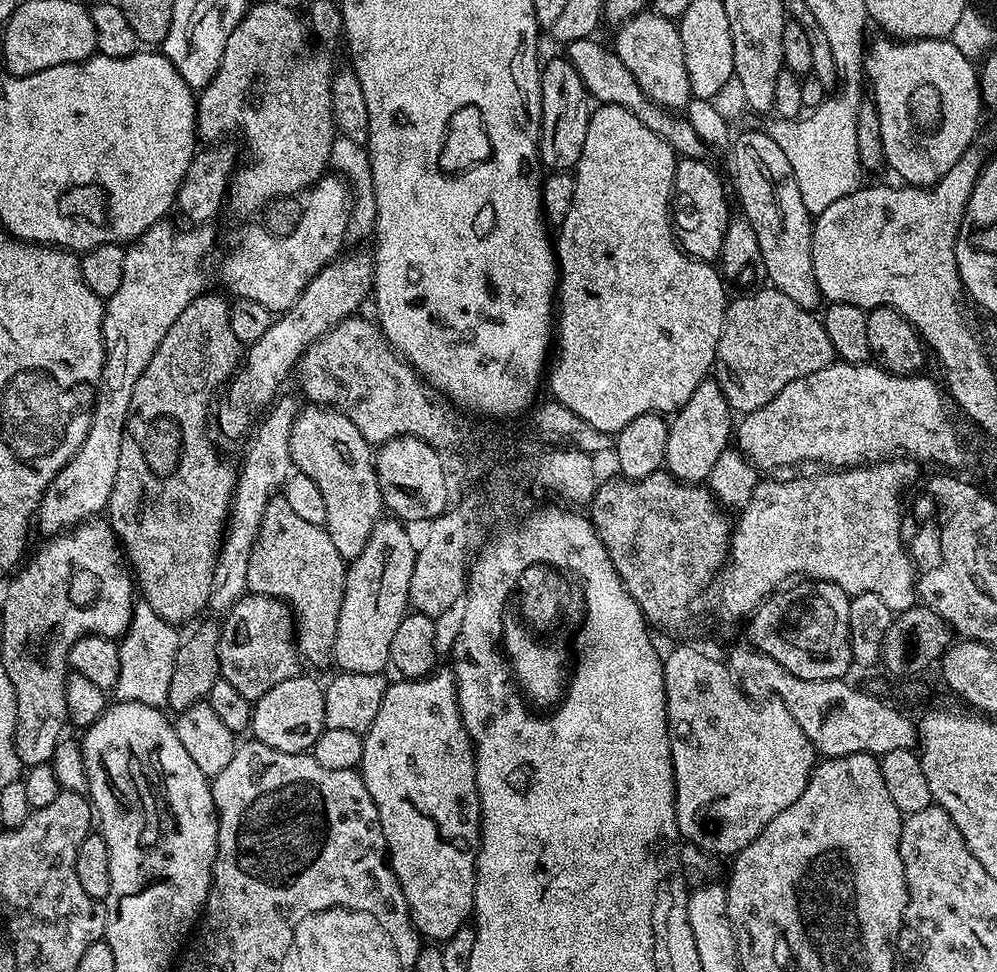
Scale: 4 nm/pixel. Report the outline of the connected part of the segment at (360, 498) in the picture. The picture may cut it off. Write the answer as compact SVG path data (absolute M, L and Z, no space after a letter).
M309 403L296 415L290 434L290 454L295 471L306 474L306 478L318 486L326 502L323 527L330 534L330 542L334 542L345 562L356 560L385 511L376 477L373 445L358 434L358 426L354 426L346 414Z

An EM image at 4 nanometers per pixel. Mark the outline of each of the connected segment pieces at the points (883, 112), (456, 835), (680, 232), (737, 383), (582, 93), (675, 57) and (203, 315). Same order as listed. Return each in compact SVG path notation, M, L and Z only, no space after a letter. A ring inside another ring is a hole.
M880 38L867 45L864 58L864 75L867 87L872 87L870 99L876 106L878 122L882 126L882 146L884 158L889 169L893 168L901 176L903 183L908 186L931 186L937 184L945 174L962 158L962 154L969 147L956 144L956 140L936 140L932 148L928 148L928 88L920 92L920 88L912 88L912 84L928 84L928 80L972 80L973 74L978 72L977 65L969 56L962 54L958 46L951 39L943 40L905 40L897 42L892 38Z
M437 670L429 674L429 676L423 676L417 680L405 680L403 678L389 683L386 690L386 698L382 698L382 706L378 710L378 714L374 717L374 722L369 726L367 732L363 733L364 745L362 746L362 762L358 769L361 776L364 778L364 785L366 790L370 790L370 798L374 798L374 806L378 806L378 818L382 822L382 834L386 838L386 846L388 847L388 863L392 865L394 874L398 878L398 882L402 886L402 894L406 894L406 902L409 904L410 918L413 925L419 932L421 937L427 938L432 942L445 942L450 939L456 930L469 923L470 917L474 912L474 905L476 902L476 854L475 849L480 847L480 795L476 792L476 755L472 749L472 740L468 736L466 726L462 722L462 714L460 713L460 707L458 706L458 698L456 697L456 677L452 675L448 670Z
M677 159L670 219L676 234L676 243L691 259L716 262L719 261L722 242L726 238L730 211L728 212L728 196L724 193L724 184L708 163L707 159Z
M763 286L749 296L729 299L716 347L714 378L733 413L747 414L766 406L790 382L814 374L837 359L830 334L809 309L790 302L777 288Z
M567 58L552 60L540 70L542 118L540 119L540 162L548 170L572 170L582 158L590 115L590 97L578 70Z
M643 10L619 25L614 33L616 33L616 44L614 43L616 56L622 58L626 70L630 70L630 74L634 74L642 91L656 104L661 104L663 108L687 109L688 101L693 99L693 94L690 90L690 78L686 74L686 58L682 54L682 38L677 21L667 16L659 16L657 12L651 10Z
M201 294L193 298L190 306L178 314L174 326L166 330L166 338L154 350L154 358L142 370L138 382L134 382L134 398L130 398L130 410L126 418L126 426L122 434L122 454L118 454L118 478L114 478L114 490L108 499L106 519L112 525L117 540L122 545L123 555L134 573L135 583L138 585L138 592L142 595L143 603L149 604L156 614L168 624L182 626L187 620L192 620L203 608L209 607L212 598L212 579L216 573L216 562L220 559L220 545L224 538L224 529L228 523L228 511L232 509L232 496L236 492L236 480L238 472L226 461L220 460L214 445L208 441L208 424L210 428L210 405L213 403L212 395L219 393L227 385L232 376L242 364L242 345L239 338L234 334L230 326L230 304L220 296L208 296Z

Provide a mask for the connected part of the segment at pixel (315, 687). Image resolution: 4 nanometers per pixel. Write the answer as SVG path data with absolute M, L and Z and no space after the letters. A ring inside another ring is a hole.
M301 674L270 686L252 705L251 735L266 746L283 752L307 753L326 727L325 685L312 676Z

